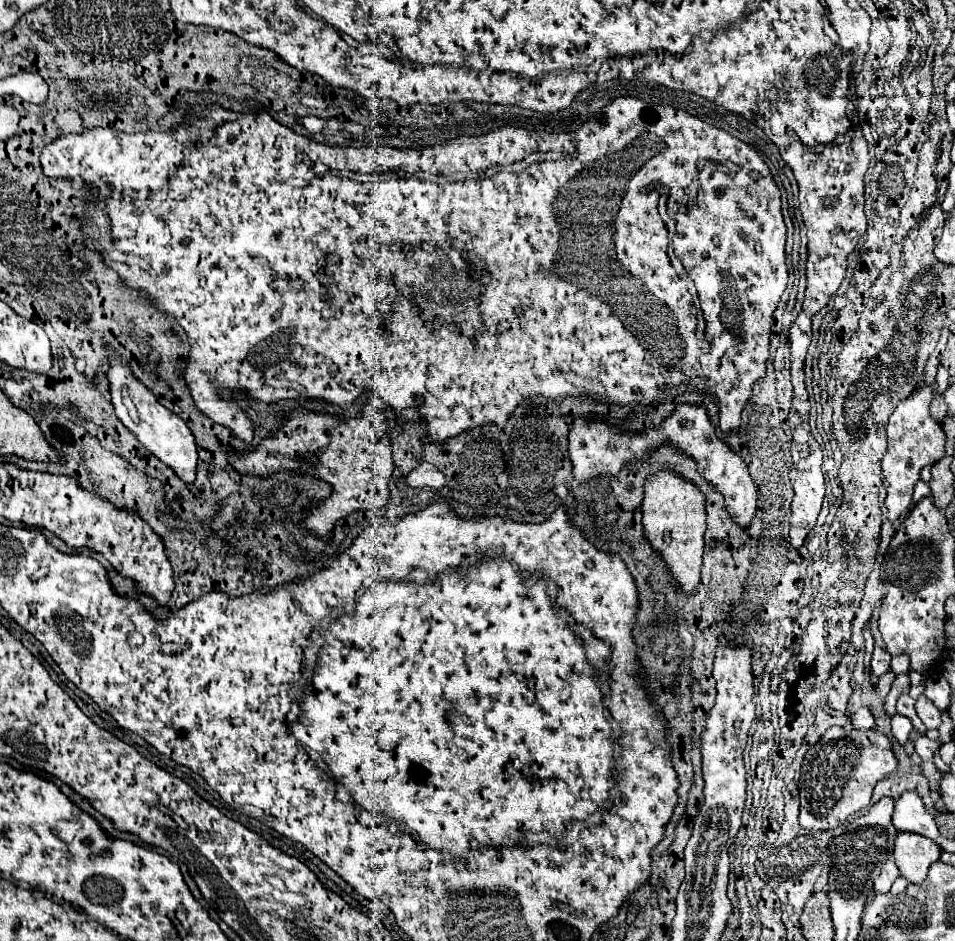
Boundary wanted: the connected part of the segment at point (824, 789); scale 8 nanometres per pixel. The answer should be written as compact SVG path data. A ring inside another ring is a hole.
M852 724L828 728L804 756L800 776L800 826L808 830L830 830L844 824L852 814L860 814L870 806L874 786L896 768L898 758L892 750L892 742L880 730L856 730Z

